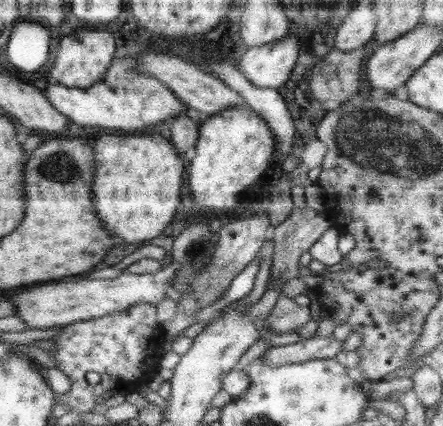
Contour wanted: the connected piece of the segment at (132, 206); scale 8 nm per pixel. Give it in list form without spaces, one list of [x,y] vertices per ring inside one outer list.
[[[127,134],[127,136],[101,136],[93,148],[95,154],[95,180],[93,180],[93,206],[105,230],[119,238],[123,244],[137,244],[159,236],[173,220],[179,206],[179,190],[183,185],[186,161],[175,152],[161,134]]]

